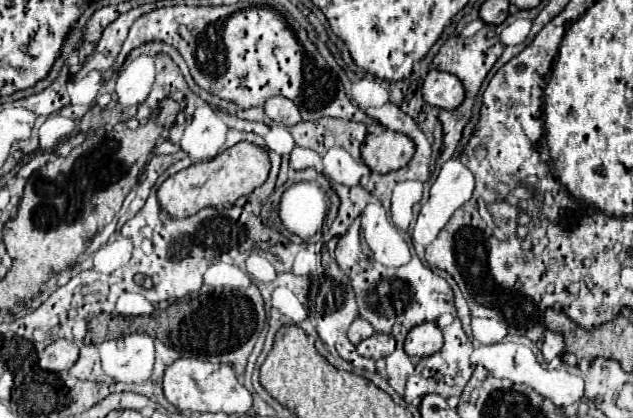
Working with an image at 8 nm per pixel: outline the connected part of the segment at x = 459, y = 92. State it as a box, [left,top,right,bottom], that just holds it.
[423,70,465,110]

